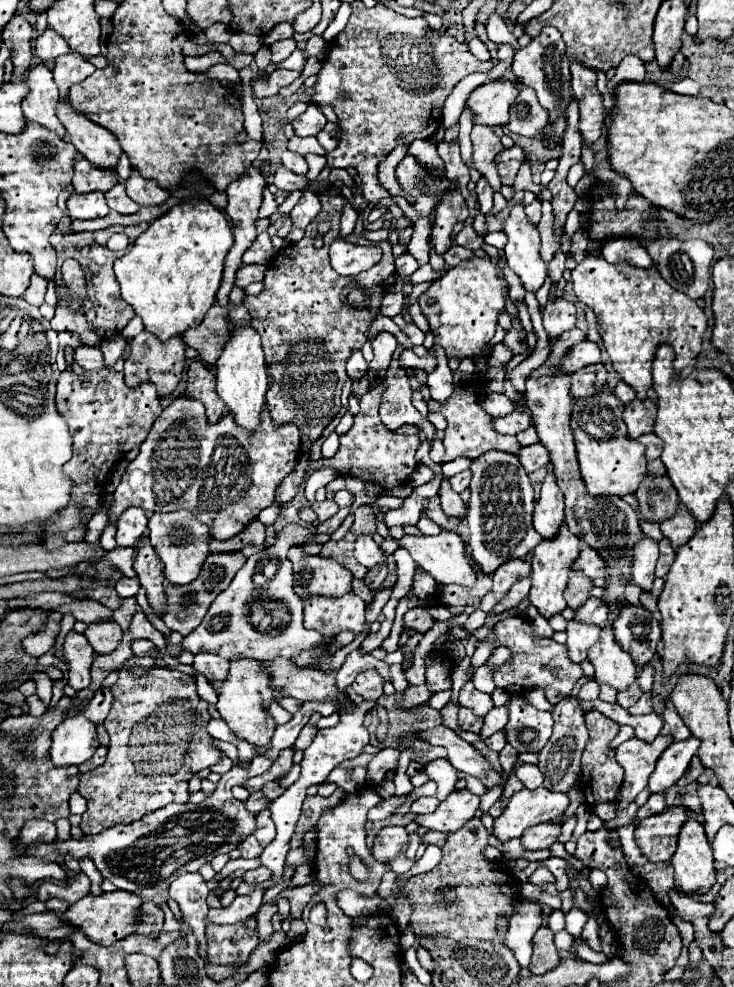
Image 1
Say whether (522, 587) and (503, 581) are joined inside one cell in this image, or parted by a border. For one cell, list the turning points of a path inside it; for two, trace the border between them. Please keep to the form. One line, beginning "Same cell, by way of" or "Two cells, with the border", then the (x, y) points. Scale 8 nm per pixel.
Two cells, with the border (493, 612), (493, 608), (506, 597), (514, 583), (517, 583), (524, 577), (531, 576)

